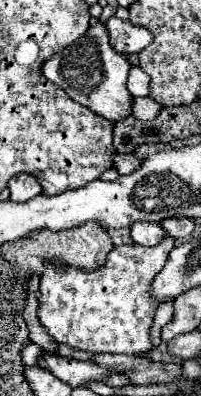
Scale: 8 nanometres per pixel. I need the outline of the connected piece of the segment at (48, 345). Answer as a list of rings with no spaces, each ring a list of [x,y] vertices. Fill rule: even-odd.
[[[31,279],[29,281],[29,295],[27,295],[27,305],[25,305],[25,323],[29,327],[29,339],[41,347],[45,353],[49,355],[57,355],[57,347],[59,343],[49,335],[49,331],[41,325],[39,317],[37,317],[37,307],[39,307],[39,279]]]

